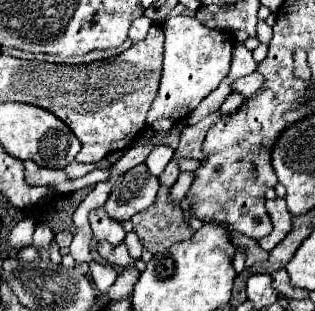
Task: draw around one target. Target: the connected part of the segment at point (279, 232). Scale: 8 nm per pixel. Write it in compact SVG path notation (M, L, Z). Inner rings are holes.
M283 198L267 200L265 206L267 206L267 212L271 216L271 222L273 222L273 232L269 236L261 238L259 246L263 250L273 250L289 234L289 230L291 230L291 216L289 216L289 210L287 210Z

